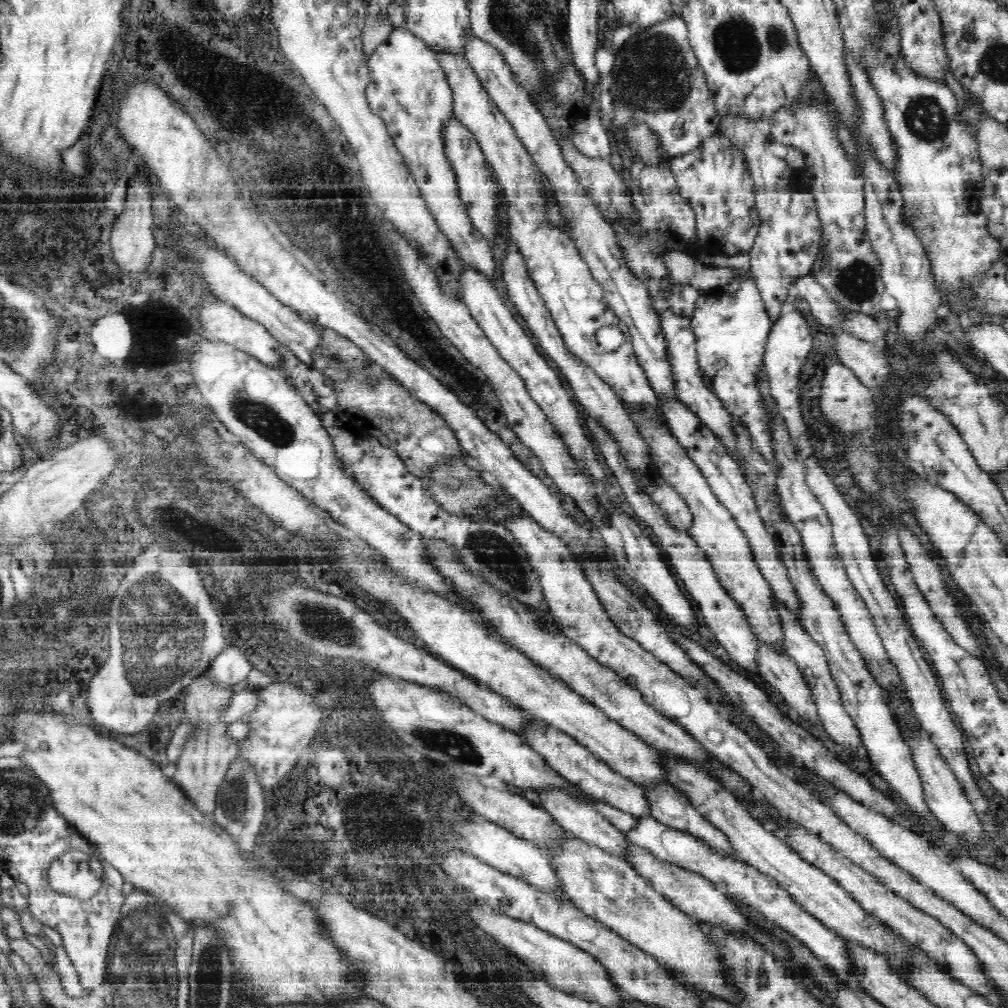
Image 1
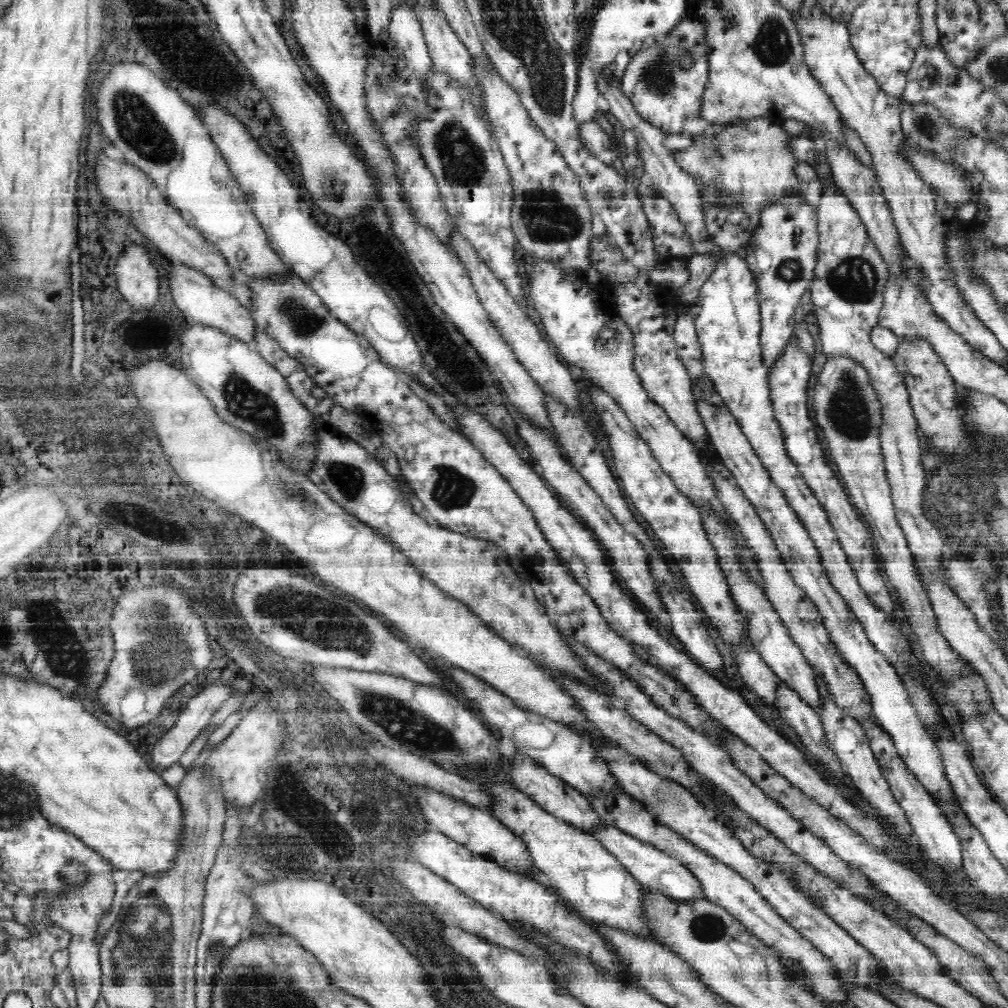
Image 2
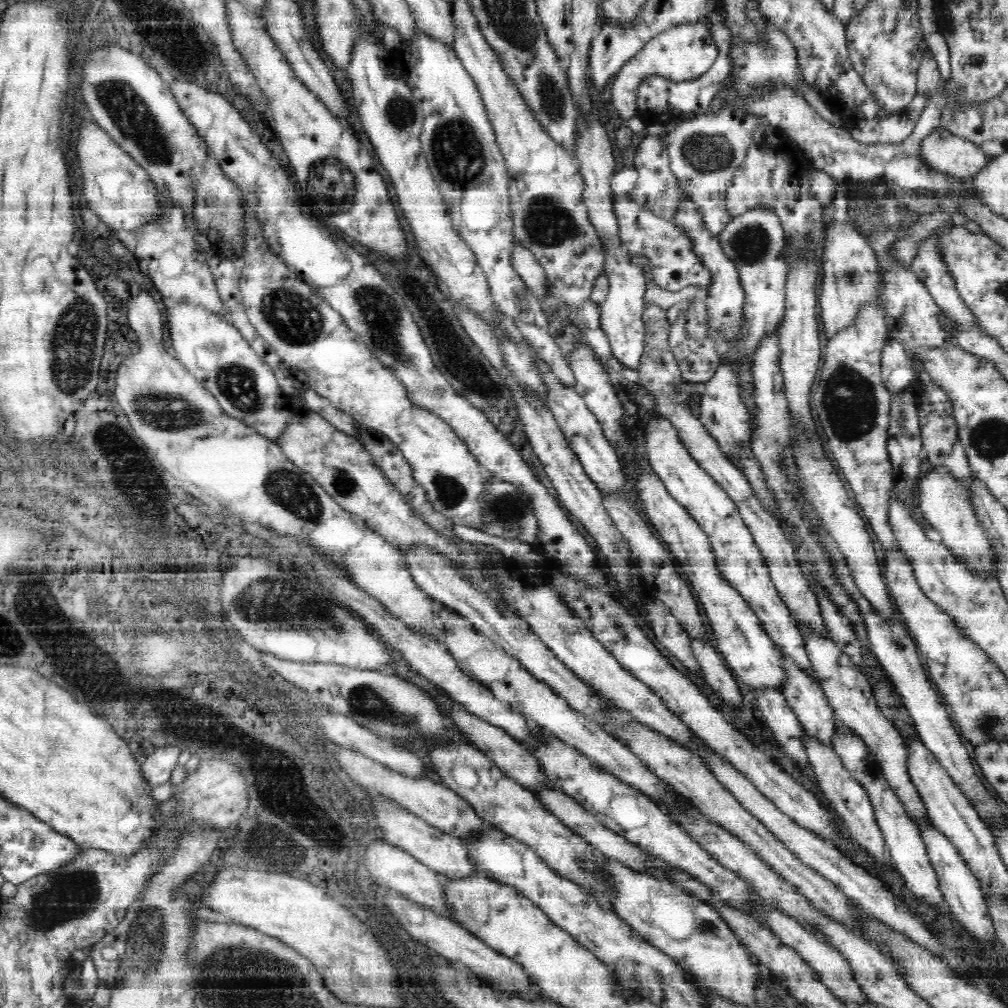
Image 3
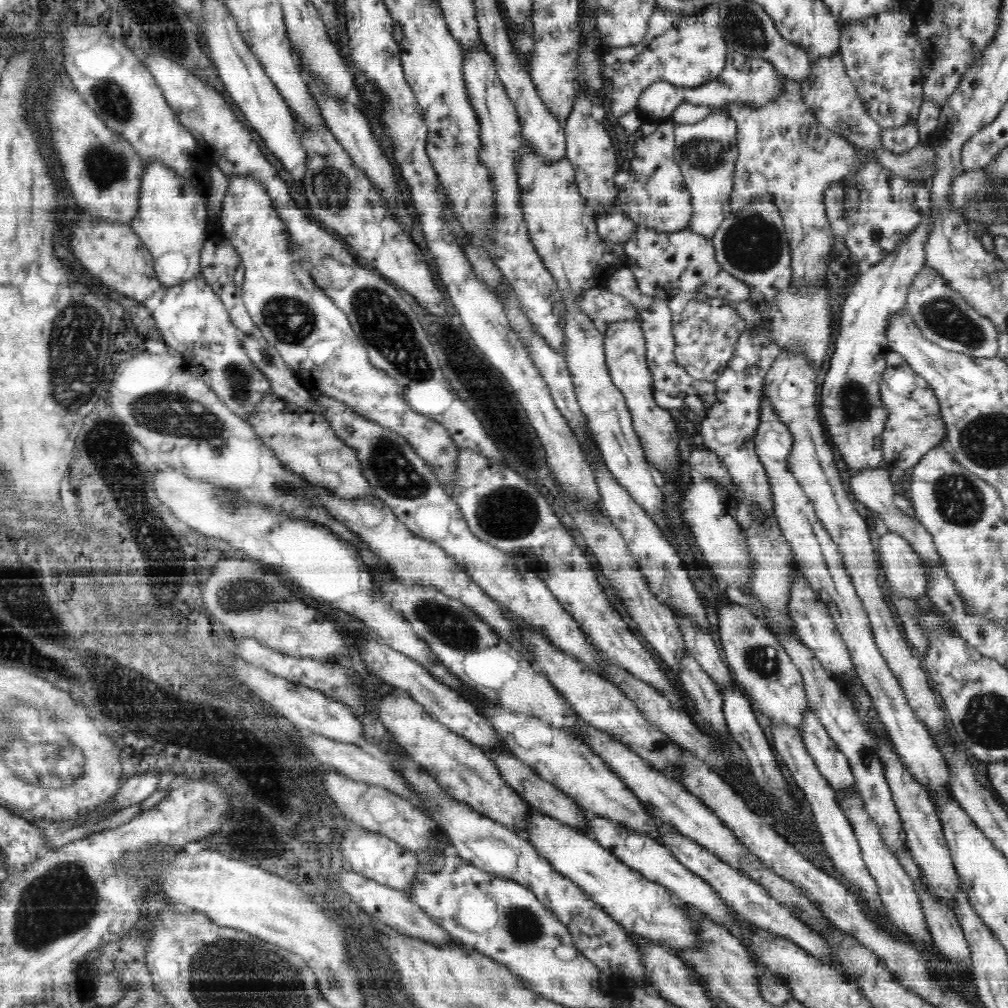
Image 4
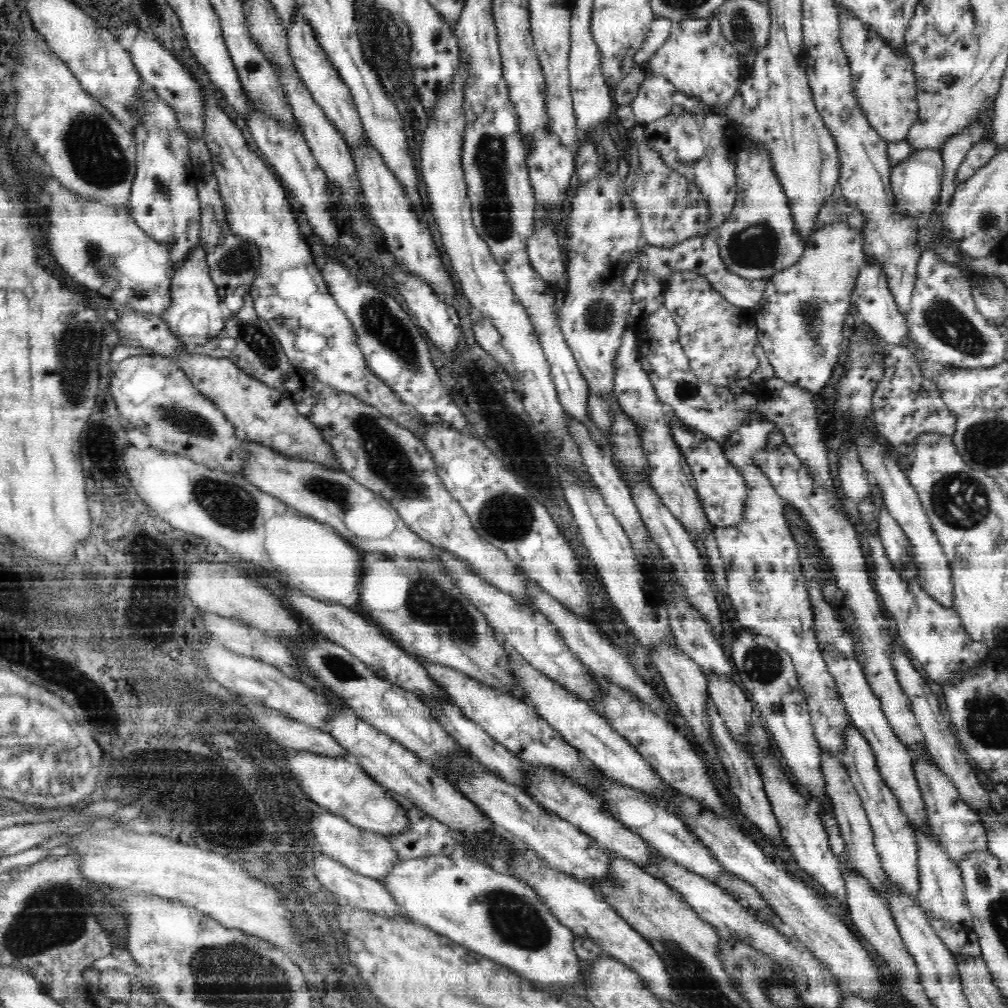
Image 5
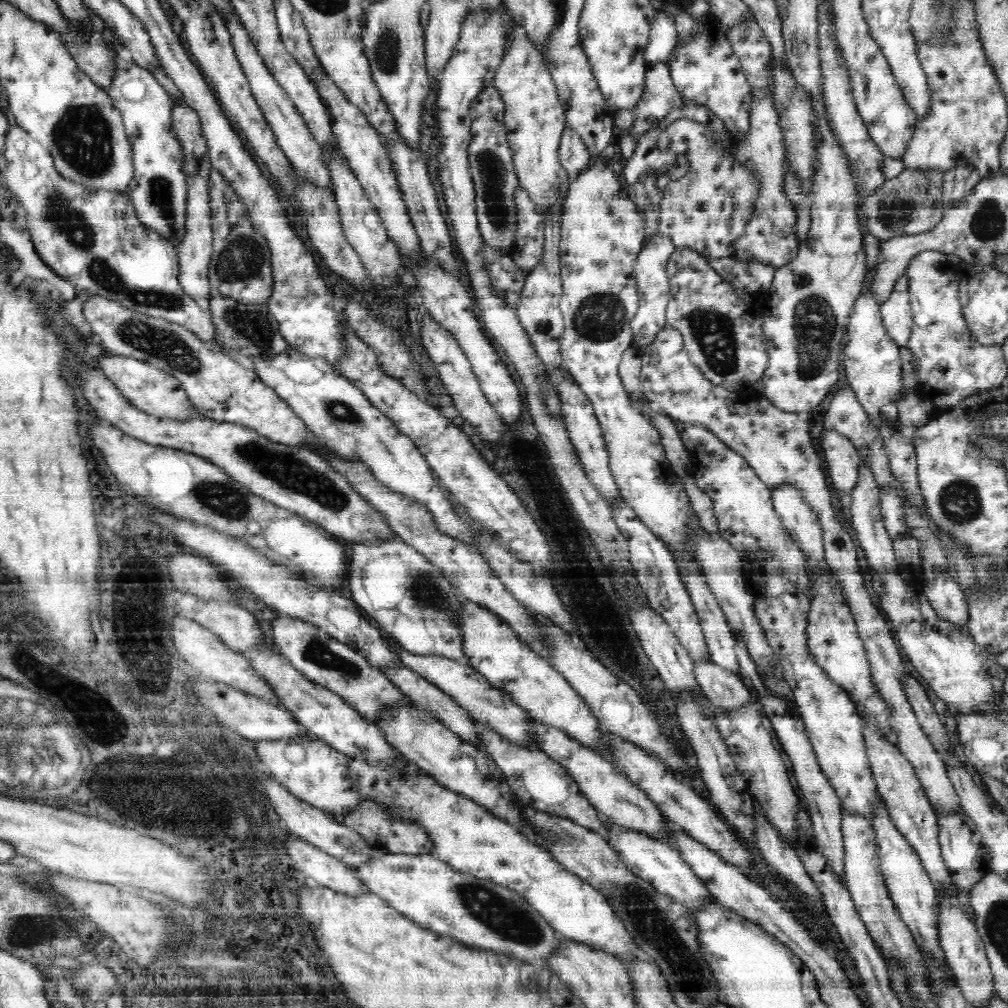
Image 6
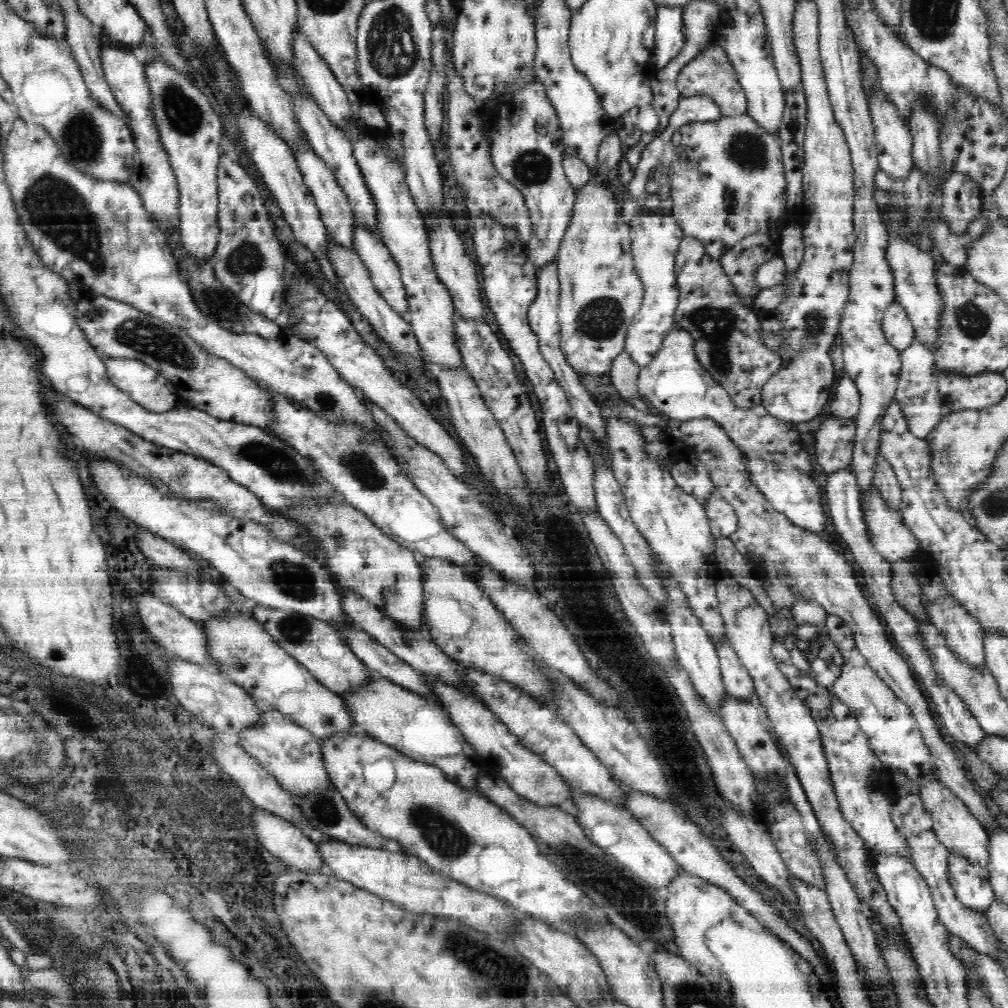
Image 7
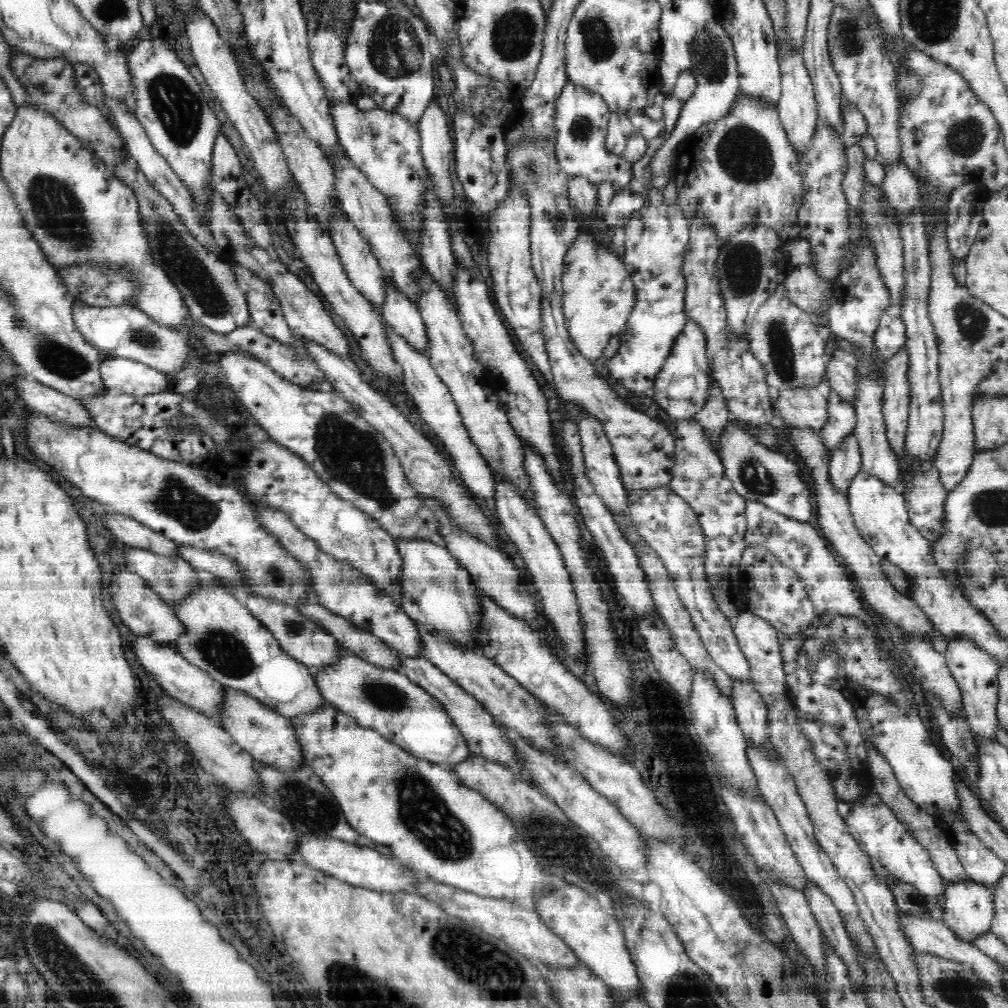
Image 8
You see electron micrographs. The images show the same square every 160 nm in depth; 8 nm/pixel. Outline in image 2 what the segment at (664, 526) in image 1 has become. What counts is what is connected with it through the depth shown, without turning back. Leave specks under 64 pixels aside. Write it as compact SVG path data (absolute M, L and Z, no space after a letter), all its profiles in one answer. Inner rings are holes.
M744 645L738 650L734 664L737 665L744 683L754 690L754 694L762 696L768 706L779 706L779 682L781 681L772 669L762 660L760 653L753 645Z

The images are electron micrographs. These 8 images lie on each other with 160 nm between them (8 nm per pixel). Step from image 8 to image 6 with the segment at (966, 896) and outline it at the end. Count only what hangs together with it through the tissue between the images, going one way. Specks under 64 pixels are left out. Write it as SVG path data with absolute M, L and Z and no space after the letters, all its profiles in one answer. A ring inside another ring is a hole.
M948 813L946 817L937 817L940 834L941 855L945 865L948 867L954 884L962 887L966 894L970 894L972 887L982 878L984 873L990 871L989 852L985 848L984 838L978 833L976 825L969 821L966 813Z

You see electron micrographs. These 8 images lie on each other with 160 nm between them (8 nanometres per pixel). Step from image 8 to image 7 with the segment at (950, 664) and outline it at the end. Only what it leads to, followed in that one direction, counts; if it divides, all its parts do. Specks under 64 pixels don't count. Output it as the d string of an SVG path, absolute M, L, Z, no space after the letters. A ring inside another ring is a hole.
M952 595L944 596L924 608L932 625L946 638L948 647L960 662L972 667L986 667L984 652L985 631L981 623L968 615Z

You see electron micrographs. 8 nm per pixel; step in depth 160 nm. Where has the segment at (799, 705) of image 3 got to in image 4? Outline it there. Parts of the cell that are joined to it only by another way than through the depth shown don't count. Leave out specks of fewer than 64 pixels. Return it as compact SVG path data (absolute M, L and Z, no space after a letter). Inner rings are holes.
M811 707L807 708L803 716L799 733L816 768L836 793L847 792L855 786L855 778L846 756L828 736L828 731L820 724L820 719L816 719Z

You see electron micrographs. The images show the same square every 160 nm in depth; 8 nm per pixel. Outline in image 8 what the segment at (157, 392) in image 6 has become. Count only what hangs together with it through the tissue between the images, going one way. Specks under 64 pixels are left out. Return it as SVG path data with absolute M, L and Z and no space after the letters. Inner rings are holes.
M104 357L100 376L105 388L132 396L146 396L166 390L170 377L165 373L128 358Z

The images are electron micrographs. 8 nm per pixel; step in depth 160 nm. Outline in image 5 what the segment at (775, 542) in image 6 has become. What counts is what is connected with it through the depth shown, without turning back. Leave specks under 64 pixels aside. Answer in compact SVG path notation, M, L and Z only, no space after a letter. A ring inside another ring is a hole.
M697 429L693 430L693 433L695 440L687 450L686 457L693 471L696 490L708 521L712 527L728 528L732 525L739 525L739 522L743 521L744 505L750 496L750 484L743 477L742 470L739 470L723 453L724 448L719 442Z

